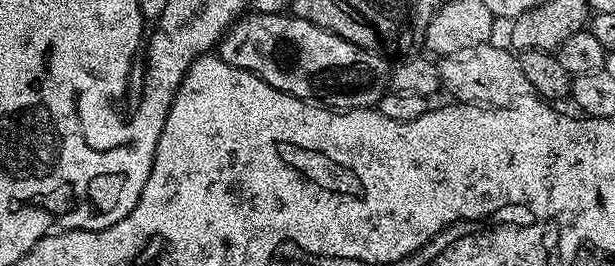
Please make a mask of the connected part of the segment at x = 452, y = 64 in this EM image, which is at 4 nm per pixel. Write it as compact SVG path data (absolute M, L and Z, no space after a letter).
M492 42L483 43L480 47L440 60L441 87L449 90L456 102L507 107L530 94L531 88L520 58L508 46L493 46Z

